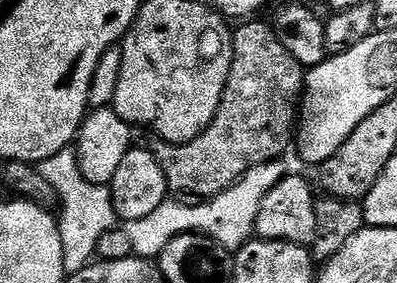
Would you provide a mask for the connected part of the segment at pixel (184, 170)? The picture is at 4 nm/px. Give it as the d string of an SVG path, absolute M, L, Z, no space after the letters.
M259 20L244 21L242 25L240 25L243 27L241 27L240 30L236 29L234 31L231 43L233 44L235 51L233 52L233 64L231 65L231 71L229 72L229 81L227 82L227 87L223 93L221 104L217 108L217 112L211 121L211 127L208 128L207 131L201 136L197 136L191 142L181 142L176 144L173 142L167 142L165 139L158 136L150 139L152 142L149 142L149 148L153 152L153 156L157 156L157 164L161 164L161 172L165 172L167 192L172 199L188 204L210 202L211 199L217 197L221 192L231 189L236 182L241 181L242 178L246 176L253 168L257 168L266 162L273 162L282 159L284 157L282 154L285 153L290 146L292 149L293 139L297 134L297 115L303 96L303 79L305 77L305 70L304 67L300 66L297 60L293 60L293 56L289 56L289 52L285 52L285 48L279 43L279 37L277 37L275 34L274 25L267 23L266 26L266 24L263 22L255 21Z

